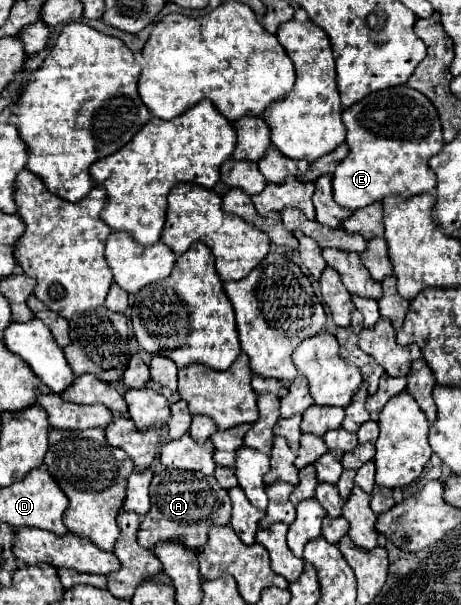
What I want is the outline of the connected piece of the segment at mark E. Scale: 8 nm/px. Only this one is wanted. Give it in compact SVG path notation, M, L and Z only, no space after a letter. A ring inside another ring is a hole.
M406 85L392 87L386 93L376 91L344 109L342 121L348 129L346 143L350 153L336 165L332 175L334 201L338 205L354 211L388 195L414 197L434 191L436 175L428 167L428 159L440 153L444 143L438 113L426 95Z

